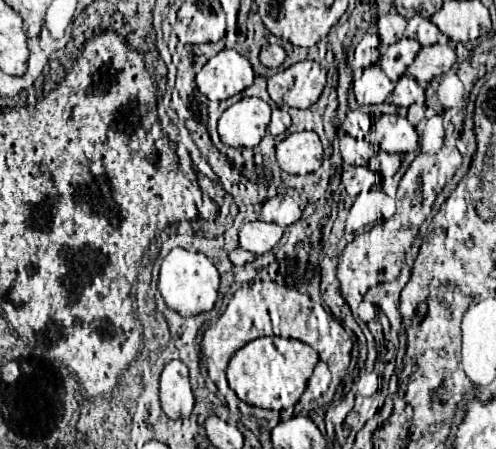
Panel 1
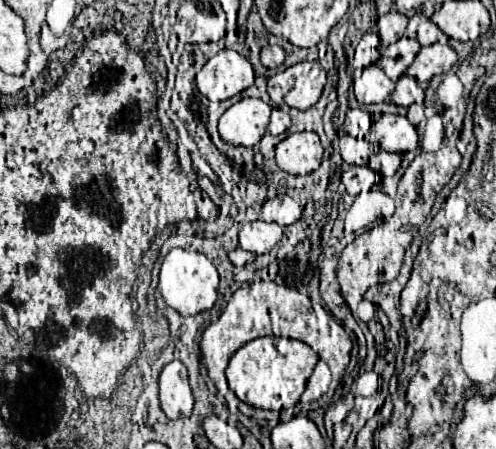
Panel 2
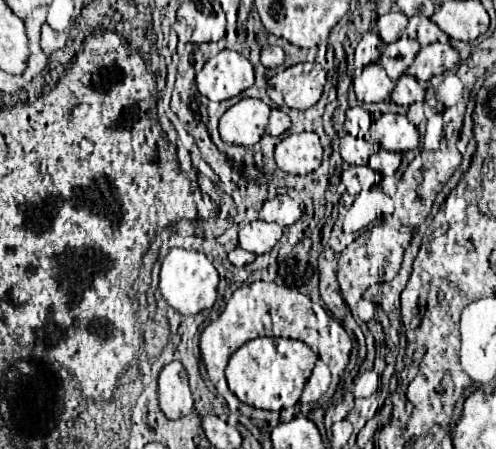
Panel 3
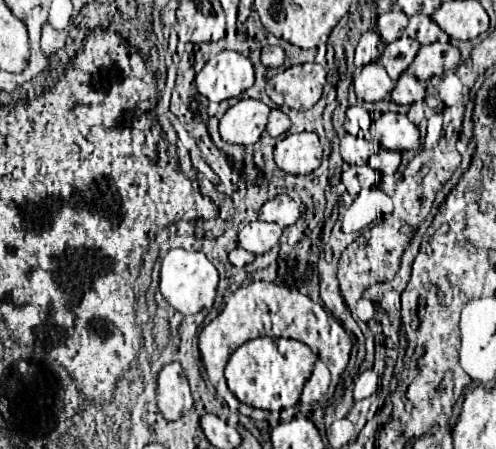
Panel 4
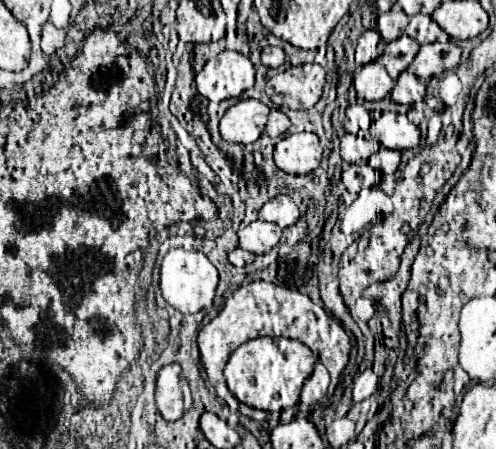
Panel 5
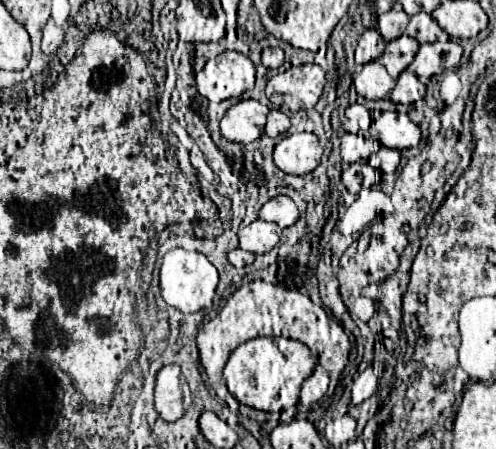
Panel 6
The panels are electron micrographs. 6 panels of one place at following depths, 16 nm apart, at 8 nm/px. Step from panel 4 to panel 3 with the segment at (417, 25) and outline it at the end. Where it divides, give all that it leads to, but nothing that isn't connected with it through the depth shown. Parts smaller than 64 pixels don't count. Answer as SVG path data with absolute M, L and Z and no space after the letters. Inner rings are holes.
M416 14L410 18L408 22L408 28L406 28L406 34L414 40L418 40L422 46L424 44L432 44L432 42L438 42L438 36L442 34L440 28L424 14Z

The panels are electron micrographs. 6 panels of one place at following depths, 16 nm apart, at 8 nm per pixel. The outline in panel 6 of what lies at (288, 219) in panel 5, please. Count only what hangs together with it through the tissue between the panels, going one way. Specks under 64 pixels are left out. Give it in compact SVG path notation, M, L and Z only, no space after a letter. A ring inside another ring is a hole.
M276 196L270 198L262 208L260 208L260 220L268 220L278 224L280 228L288 228L296 224L298 220L298 208L288 196Z

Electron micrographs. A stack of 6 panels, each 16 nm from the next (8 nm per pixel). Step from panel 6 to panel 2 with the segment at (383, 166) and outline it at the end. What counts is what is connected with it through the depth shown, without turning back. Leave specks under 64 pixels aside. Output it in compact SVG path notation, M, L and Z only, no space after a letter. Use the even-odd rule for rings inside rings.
M380 150L370 157L368 166L376 173L375 185L381 187L381 181L386 177L394 177L400 168L400 154Z

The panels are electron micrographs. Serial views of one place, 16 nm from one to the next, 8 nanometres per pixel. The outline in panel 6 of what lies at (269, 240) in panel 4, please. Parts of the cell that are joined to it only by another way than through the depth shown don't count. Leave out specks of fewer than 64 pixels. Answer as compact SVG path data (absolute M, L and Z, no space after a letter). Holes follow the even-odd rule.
M256 220L248 224L246 228L238 230L238 238L240 238L242 250L248 250L252 254L266 254L278 244L280 228L278 224Z

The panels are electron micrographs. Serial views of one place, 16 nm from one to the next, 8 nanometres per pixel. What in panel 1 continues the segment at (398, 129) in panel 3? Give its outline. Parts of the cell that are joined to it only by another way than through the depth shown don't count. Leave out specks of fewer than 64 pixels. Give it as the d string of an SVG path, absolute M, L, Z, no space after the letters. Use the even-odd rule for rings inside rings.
M384 114L374 124L376 140L382 150L404 154L418 148L418 134L416 128L400 114Z

